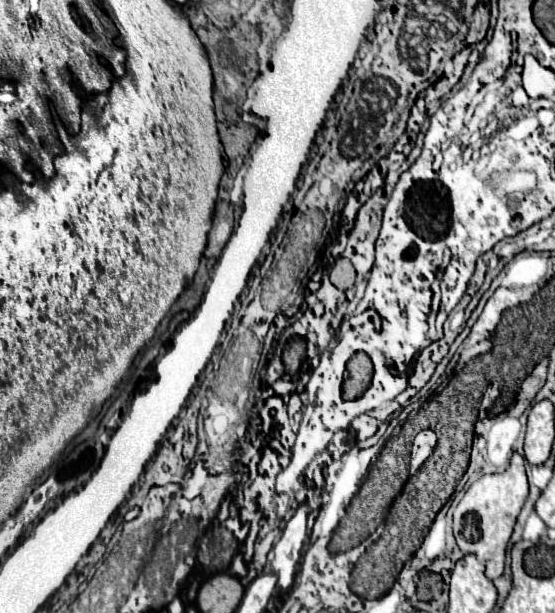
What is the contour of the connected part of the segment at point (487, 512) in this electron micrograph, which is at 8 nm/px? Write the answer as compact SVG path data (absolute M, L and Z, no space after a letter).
M514 455L510 467L498 475L482 475L476 479L454 511L454 537L464 553L474 553L486 567L486 577L496 579L504 571L506 545L510 541L516 517L528 497L528 481L524 457Z

